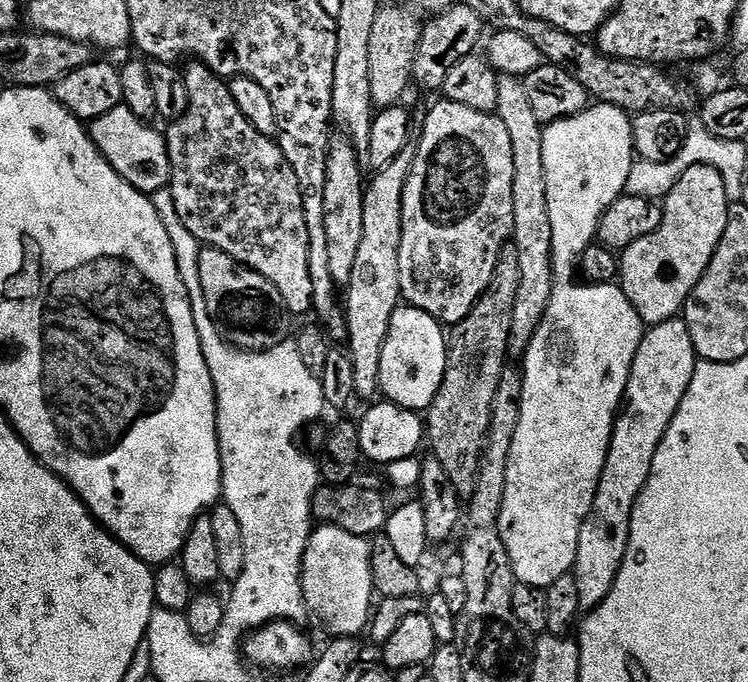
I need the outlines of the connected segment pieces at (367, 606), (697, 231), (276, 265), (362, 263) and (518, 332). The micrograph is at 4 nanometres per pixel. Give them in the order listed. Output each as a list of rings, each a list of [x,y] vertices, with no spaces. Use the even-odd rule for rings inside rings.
[[[321,523],[308,537],[302,562],[302,594],[309,617],[320,623],[329,637],[359,637],[369,627],[374,611],[374,589],[370,574],[371,543],[365,537],[355,536],[336,525]]]
[[[699,164],[699,165],[698,165],[698,166],[690,166],[690,170],[686,170],[686,174],[682,174],[682,178],[678,178],[678,182],[677,182],[677,183],[676,183],[676,185],[675,185],[675,186],[674,186],[674,190],[670,190],[670,194],[669,194],[669,195],[668,195],[668,196],[665,196],[665,197],[664,197],[664,199],[663,199],[663,201],[662,201],[662,207],[663,207],[663,209],[664,209],[664,217],[663,217],[663,218],[662,218],[662,222],[661,222],[661,223],[660,223],[660,225],[659,225],[659,226],[658,226],[658,230],[654,230],[654,234],[646,234],[646,238],[638,238],[638,242],[634,242],[634,243],[633,243],[633,244],[631,244],[631,246],[629,246],[629,248],[626,248],[626,249],[623,249],[623,251],[621,251],[621,252],[620,252],[620,253],[619,253],[619,257],[620,257],[620,275],[619,275],[619,277],[618,277],[618,287],[620,287],[620,289],[622,289],[622,291],[624,291],[624,293],[625,293],[625,294],[626,294],[626,298],[630,298],[630,306],[634,306],[634,310],[638,310],[638,318],[639,318],[639,319],[640,319],[640,320],[641,320],[641,322],[642,322],[642,323],[644,323],[644,325],[645,325],[645,326],[651,326],[651,325],[653,325],[653,324],[661,324],[661,323],[662,323],[662,322],[666,322],[666,321],[667,321],[667,320],[675,320],[675,319],[677,319],[677,317],[679,317],[679,316],[680,316],[680,315],[681,315],[681,313],[683,313],[683,310],[684,310],[684,304],[685,304],[685,302],[687,302],[687,301],[688,301],[688,299],[689,299],[689,298],[690,298],[690,294],[691,294],[691,293],[692,293],[692,291],[693,291],[693,290],[694,290],[694,286],[695,286],[695,285],[696,285],[696,281],[695,281],[695,279],[692,279],[692,277],[695,277],[695,276],[696,276],[696,275],[697,275],[697,272],[698,272],[698,268],[695,268],[695,266],[694,266],[694,265],[692,265],[692,264],[697,264],[697,266],[703,266],[703,265],[706,265],[706,264],[708,264],[708,263],[709,263],[709,262],[710,262],[710,258],[714,258],[714,250],[718,250],[718,246],[719,246],[719,245],[720,245],[720,243],[721,243],[721,242],[722,242],[722,230],[726,230],[726,214],[727,214],[727,213],[728,213],[728,206],[729,206],[729,203],[730,203],[730,201],[729,201],[729,199],[728,199],[728,195],[727,195],[727,194],[726,194],[726,182],[722,182],[722,174],[718,174],[718,170],[714,170],[714,169],[713,169],[713,168],[711,168],[711,167],[710,167],[710,166],[706,166],[706,165],[705,165],[705,164]],[[683,268],[684,268],[684,272],[685,272],[685,274],[686,274],[686,275],[688,275],[688,276],[689,276],[689,280],[688,280],[688,281],[686,281],[686,282],[685,282],[685,284],[639,284],[639,282],[638,282],[638,281],[636,281],[636,280],[635,280],[635,278],[634,278],[634,277],[632,277],[632,272],[680,272],[680,271],[682,271],[682,270],[683,270]]]
[[[189,64],[192,65],[183,69],[186,94],[190,94],[188,109],[166,128],[172,171],[170,187],[178,218],[182,218],[182,226],[186,226],[201,245],[230,254],[230,258],[274,282],[293,317],[311,313],[314,282],[310,282],[306,214],[302,210],[298,178],[279,143],[273,137],[258,134],[258,130],[246,122],[246,114],[238,110],[238,102],[234,102],[234,94],[230,94],[225,77],[216,76],[205,64]]]
[[[409,146],[390,162],[381,172],[375,173],[367,181],[362,206],[362,243],[358,245],[358,258],[354,261],[354,274],[350,274],[350,282],[342,300],[348,338],[346,351],[354,362],[354,390],[359,399],[371,401],[372,395],[380,392],[380,371],[382,370],[382,346],[386,346],[386,334],[390,334],[390,318],[394,318],[396,309],[401,307],[400,279],[398,278],[398,250],[402,246],[402,198],[406,190],[408,175],[416,157],[415,147]]]
[[[501,75],[496,81],[498,86],[498,106],[496,107],[495,115],[500,117],[502,122],[506,122],[506,130],[510,134],[510,150],[514,150],[514,230],[510,241],[511,247],[518,250],[518,298],[514,298],[514,318],[510,318],[510,342],[508,343],[509,353],[516,358],[523,357],[528,351],[530,342],[534,338],[534,334],[538,330],[538,326],[542,322],[542,318],[546,314],[546,306],[550,306],[550,298],[552,297],[552,285],[554,284],[554,274],[552,273],[552,235],[550,234],[550,210],[546,202],[546,162],[542,162],[542,142],[544,141],[545,125],[538,122],[538,117],[534,115],[534,109],[526,95],[526,86],[523,79],[519,76]]]

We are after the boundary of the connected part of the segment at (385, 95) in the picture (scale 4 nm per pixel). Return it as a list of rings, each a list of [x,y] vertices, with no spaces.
[[[384,6],[378,18],[374,18],[370,38],[370,94],[377,109],[397,107],[408,92],[408,84],[413,83],[412,63],[420,45],[421,27],[421,17],[410,8]]]

